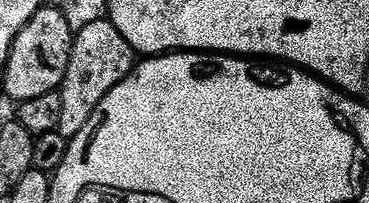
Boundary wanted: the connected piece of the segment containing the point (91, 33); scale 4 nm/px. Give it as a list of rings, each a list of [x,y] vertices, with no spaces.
[[[103,19],[96,23],[88,23],[88,27],[77,30],[74,34],[74,46],[68,63],[68,71],[62,80],[61,95],[62,109],[58,132],[67,139],[75,137],[92,119],[96,107],[119,83],[133,71],[136,64],[136,50],[116,31],[116,27],[109,21]]]

